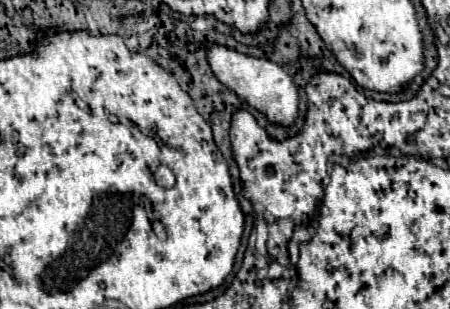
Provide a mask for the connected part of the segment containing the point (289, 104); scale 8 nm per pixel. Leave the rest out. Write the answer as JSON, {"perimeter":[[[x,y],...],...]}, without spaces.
{"perimeter":[[[214,44],[208,50],[208,64],[216,78],[228,86],[232,92],[242,96],[250,106],[260,110],[268,116],[270,122],[276,124],[292,124],[298,116],[298,90],[294,86],[294,80],[286,72],[284,66],[268,60],[268,58],[256,58],[242,54],[234,48],[226,48],[222,44]]]}

